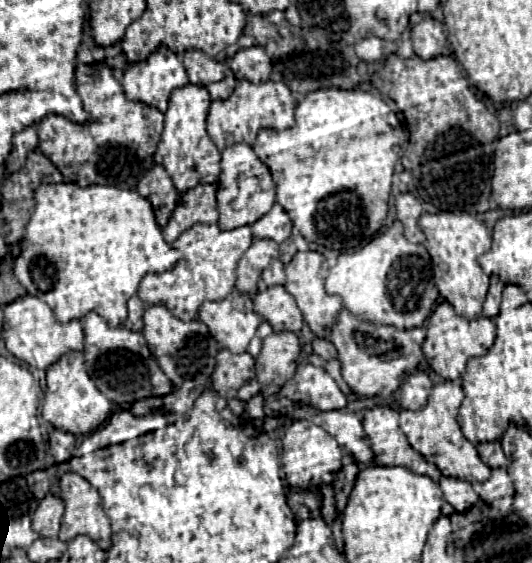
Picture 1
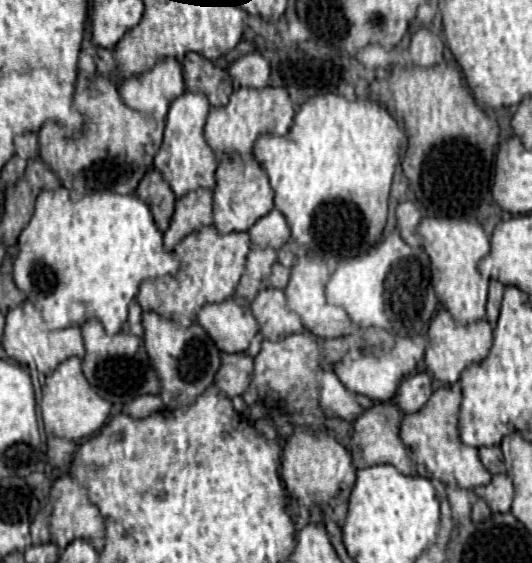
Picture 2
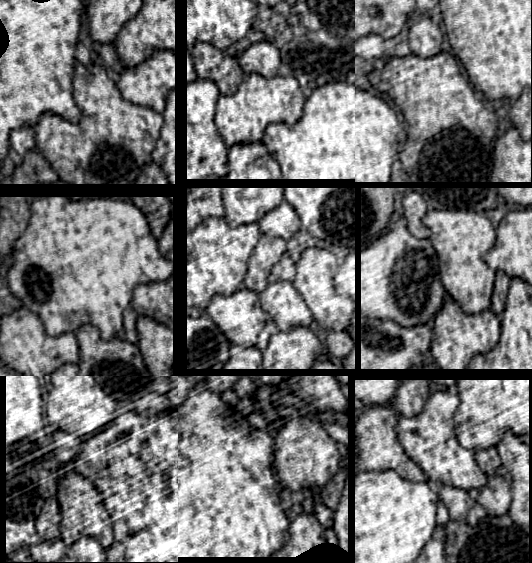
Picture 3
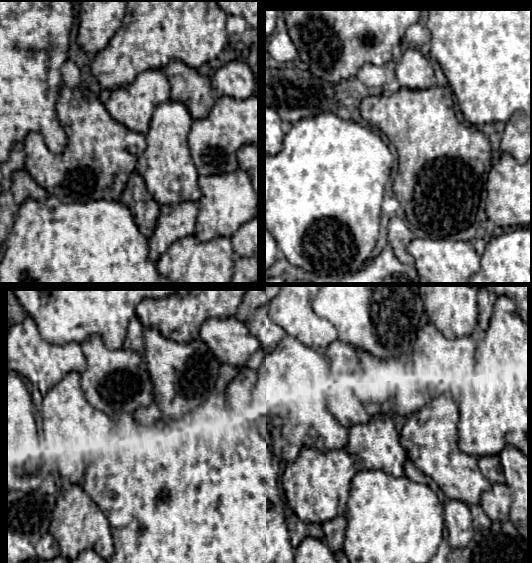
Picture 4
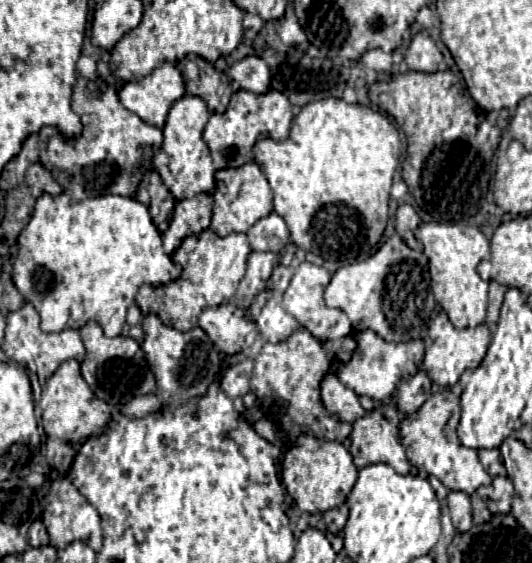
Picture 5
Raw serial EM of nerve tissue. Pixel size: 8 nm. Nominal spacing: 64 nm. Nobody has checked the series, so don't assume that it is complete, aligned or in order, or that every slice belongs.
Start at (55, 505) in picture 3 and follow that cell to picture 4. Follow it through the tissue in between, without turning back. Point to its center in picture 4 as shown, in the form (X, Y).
(48, 548)

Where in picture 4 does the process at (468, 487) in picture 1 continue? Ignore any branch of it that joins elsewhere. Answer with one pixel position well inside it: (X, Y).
(459, 519)

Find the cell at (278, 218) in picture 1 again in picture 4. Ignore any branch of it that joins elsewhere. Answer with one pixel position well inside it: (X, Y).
(252, 240)

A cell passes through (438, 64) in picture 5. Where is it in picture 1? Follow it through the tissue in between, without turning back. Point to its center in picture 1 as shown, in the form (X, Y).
(429, 38)

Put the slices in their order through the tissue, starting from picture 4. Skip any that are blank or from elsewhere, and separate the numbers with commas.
4, 5, 2, 3, 1

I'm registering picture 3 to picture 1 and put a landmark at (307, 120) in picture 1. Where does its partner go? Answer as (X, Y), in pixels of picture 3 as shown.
(317, 111)

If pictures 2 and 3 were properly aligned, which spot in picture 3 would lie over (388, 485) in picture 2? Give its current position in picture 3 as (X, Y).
(384, 489)

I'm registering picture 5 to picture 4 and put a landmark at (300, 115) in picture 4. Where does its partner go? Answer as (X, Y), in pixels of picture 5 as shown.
(308, 104)

